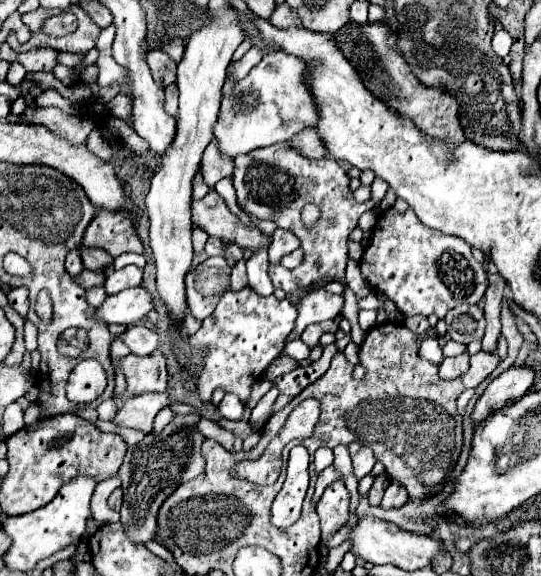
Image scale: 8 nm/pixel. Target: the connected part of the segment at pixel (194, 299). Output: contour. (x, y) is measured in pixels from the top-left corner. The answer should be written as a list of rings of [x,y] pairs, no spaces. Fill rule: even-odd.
[[[221,256],[207,258],[187,272],[187,306],[197,320],[205,320],[215,310],[221,294],[229,290],[229,274],[231,268]]]

